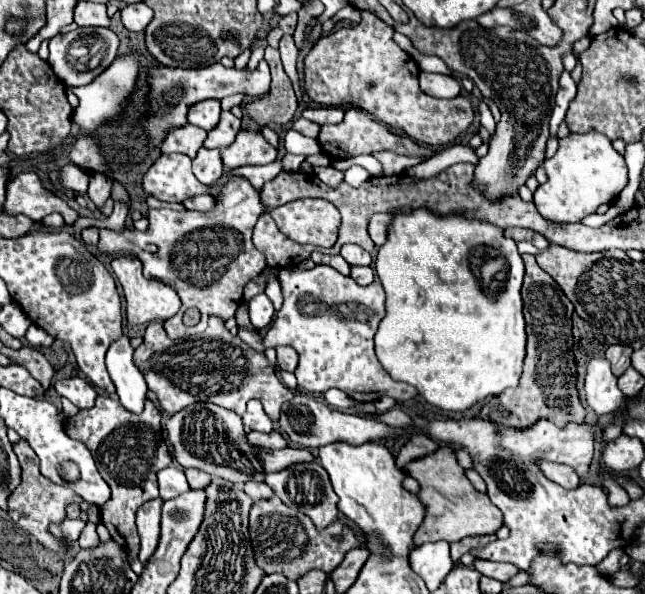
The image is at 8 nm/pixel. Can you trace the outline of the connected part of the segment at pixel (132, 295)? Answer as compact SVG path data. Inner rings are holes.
M119 255L113 259L111 267L123 287L123 295L127 301L127 321L131 325L141 325L141 323L151 323L151 321L167 321L169 317L173 317L179 311L181 301L179 301L175 289L157 279L145 279L141 273L141 261L137 257Z

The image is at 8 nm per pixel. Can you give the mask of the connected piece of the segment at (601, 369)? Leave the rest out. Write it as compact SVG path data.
M595 357L587 363L585 377L587 403L597 415L615 413L623 401L623 393L617 387L617 377L611 373L611 365L605 357Z

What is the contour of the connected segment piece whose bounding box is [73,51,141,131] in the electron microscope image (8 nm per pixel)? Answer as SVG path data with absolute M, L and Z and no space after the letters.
M131 51L125 57L117 57L111 63L111 69L105 69L93 83L83 85L83 87L73 87L73 93L79 97L79 107L73 111L73 121L85 131L95 131L105 121L117 117L121 107L125 105L133 85L135 85L135 77L137 77L139 71L141 71L141 67L137 63L137 53Z

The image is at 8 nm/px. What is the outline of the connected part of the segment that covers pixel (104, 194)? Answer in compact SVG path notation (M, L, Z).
M99 173L91 175L87 195L95 203L97 209L101 209L105 205L105 201L109 199L109 193L111 193L111 179L105 175L99 175Z

